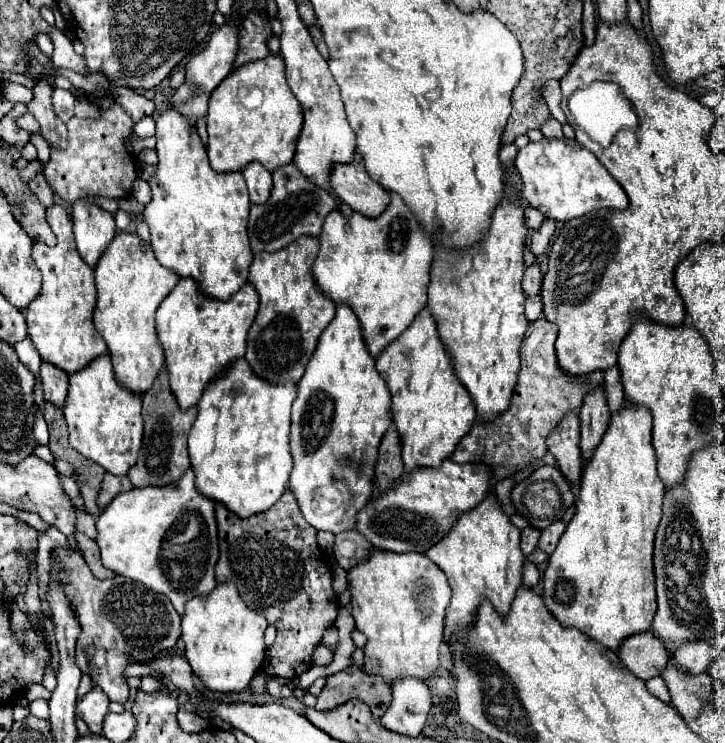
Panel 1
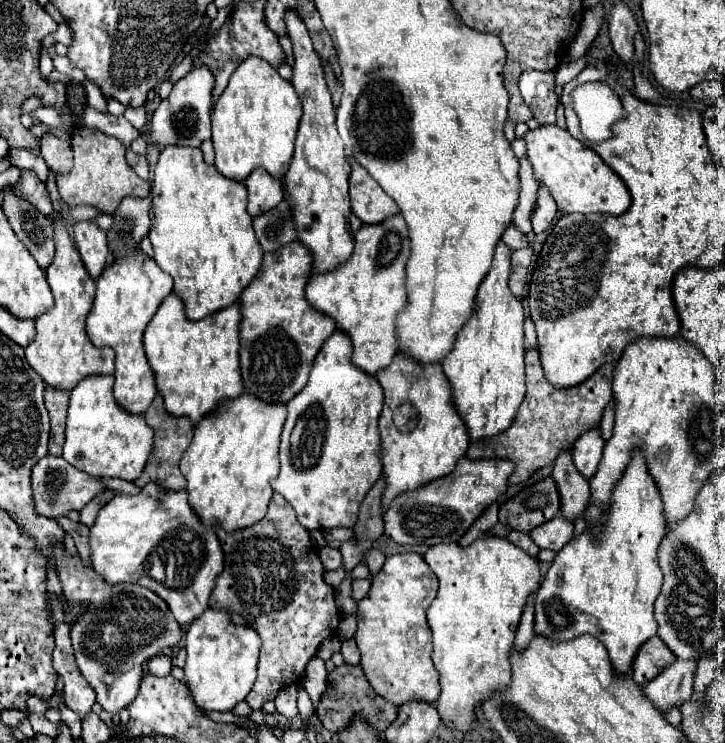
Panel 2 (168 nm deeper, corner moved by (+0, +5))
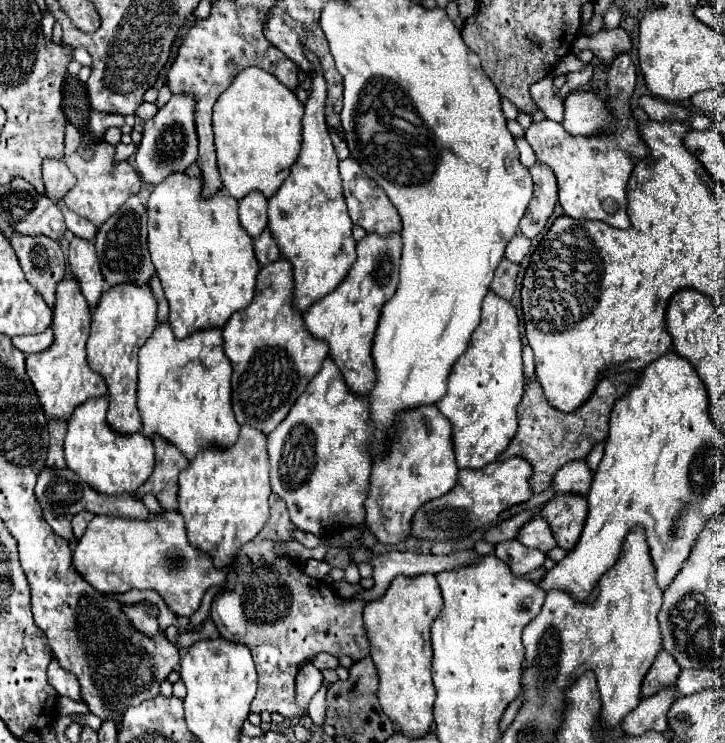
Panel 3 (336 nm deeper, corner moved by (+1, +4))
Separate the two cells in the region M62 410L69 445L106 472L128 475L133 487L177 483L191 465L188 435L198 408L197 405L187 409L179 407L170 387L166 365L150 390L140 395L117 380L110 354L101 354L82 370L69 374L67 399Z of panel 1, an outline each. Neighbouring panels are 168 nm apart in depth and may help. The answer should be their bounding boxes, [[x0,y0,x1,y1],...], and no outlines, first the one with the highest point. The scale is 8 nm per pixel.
[[62,354,144,476],[128,365,198,487]]

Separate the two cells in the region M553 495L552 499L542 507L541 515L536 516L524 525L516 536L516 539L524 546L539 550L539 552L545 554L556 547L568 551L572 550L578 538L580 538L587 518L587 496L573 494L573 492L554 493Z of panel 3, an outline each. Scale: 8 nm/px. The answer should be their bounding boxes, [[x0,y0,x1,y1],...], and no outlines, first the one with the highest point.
[[541,493,587,551],[516,515,558,554]]

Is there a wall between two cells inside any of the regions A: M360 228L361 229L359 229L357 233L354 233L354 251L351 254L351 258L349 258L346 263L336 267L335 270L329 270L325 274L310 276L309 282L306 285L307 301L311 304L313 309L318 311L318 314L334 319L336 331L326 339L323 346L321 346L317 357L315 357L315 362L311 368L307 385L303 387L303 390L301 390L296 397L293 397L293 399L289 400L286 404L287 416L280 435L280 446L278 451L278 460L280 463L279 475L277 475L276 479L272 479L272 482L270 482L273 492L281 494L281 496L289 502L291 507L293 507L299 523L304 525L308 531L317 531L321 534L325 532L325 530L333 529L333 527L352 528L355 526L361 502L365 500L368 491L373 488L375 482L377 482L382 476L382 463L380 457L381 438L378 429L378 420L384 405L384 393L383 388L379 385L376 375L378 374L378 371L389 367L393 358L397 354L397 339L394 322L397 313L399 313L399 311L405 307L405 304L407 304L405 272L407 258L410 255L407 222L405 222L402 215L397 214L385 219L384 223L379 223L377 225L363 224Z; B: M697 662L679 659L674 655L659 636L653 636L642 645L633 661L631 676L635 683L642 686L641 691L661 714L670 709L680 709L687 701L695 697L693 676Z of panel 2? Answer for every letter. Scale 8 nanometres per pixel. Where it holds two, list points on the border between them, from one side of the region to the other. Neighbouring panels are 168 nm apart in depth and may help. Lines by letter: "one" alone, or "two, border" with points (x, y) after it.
A: two, border (336, 330), (346, 335), (349, 339), (352, 347), (351, 362), (361, 371), (375, 377)
B: two, border (678, 658), (648, 682), (641, 685)

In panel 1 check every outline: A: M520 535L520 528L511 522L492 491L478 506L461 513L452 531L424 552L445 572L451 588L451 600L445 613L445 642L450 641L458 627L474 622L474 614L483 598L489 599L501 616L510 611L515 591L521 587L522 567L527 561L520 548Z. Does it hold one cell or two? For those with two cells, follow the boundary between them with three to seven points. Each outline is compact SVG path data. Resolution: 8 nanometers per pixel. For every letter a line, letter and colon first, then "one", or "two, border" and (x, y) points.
A: one

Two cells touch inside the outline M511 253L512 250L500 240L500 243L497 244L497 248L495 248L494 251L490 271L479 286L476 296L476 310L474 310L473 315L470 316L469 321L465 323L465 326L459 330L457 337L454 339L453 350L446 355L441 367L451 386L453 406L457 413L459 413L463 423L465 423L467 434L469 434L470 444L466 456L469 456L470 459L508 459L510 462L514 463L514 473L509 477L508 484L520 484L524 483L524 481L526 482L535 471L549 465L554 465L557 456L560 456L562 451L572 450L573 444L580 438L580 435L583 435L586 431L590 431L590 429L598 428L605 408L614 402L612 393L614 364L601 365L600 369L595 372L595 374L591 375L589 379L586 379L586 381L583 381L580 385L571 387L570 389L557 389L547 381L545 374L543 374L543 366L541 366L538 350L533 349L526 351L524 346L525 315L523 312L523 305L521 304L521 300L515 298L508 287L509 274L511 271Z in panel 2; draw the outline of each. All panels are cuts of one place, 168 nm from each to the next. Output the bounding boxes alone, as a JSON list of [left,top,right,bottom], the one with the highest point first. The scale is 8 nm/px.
[[441,240,526,443],[466,350,614,484]]

